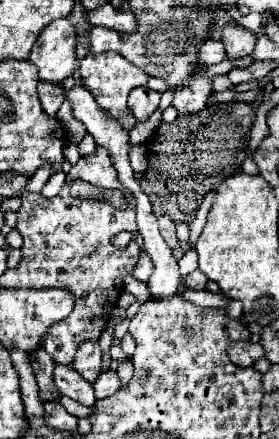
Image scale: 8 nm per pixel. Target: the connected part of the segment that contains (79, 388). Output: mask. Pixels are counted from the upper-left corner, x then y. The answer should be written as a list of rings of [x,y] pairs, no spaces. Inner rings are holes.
[[[57,364],[55,372],[53,372],[53,380],[55,380],[55,384],[63,396],[69,396],[83,406],[95,404],[93,386],[89,382],[85,382],[81,376],[77,376],[77,372],[71,366]]]

